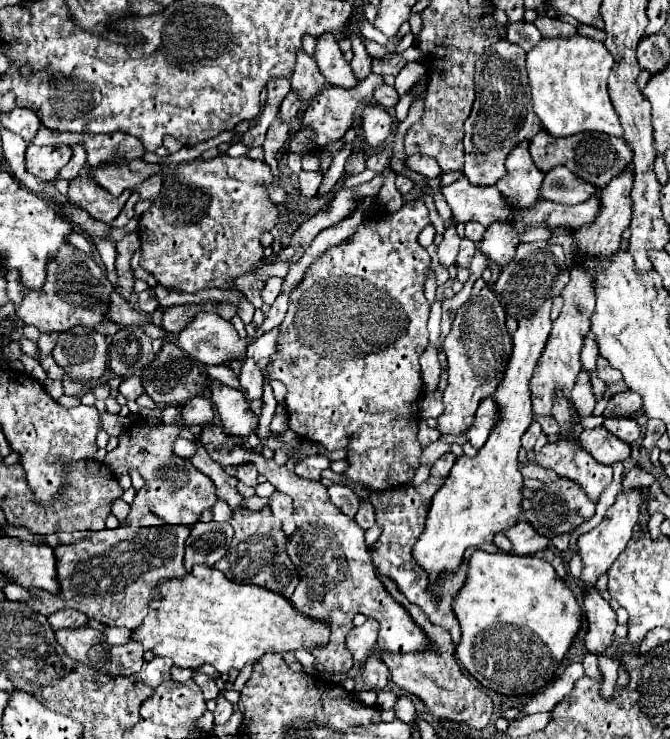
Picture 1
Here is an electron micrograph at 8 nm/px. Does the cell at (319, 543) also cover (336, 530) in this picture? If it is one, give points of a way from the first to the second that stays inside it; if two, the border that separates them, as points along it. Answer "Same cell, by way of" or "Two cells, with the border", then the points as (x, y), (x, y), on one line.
Same cell, by way of (325, 532)

